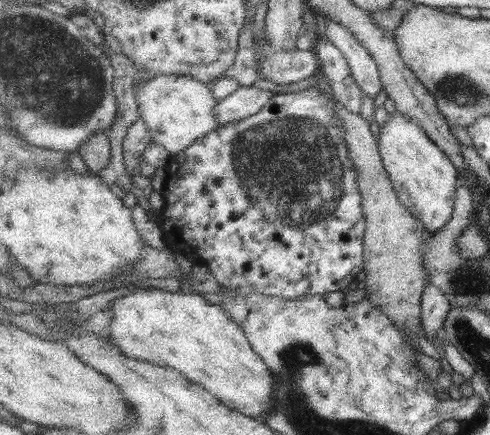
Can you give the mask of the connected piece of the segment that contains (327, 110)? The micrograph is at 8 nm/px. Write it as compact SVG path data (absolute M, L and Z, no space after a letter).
M312 86L296 93L275 94L267 105L263 106L263 110L255 116L221 125L182 153L173 156L168 171L170 175L161 192L165 204L160 211L158 222L163 238L171 251L189 254L195 261L207 266L222 288L231 287L245 295L259 293L297 299L343 290L345 286L349 286L353 280L356 280L359 272L363 272L363 269L366 268L364 239L367 221L366 212L363 209L363 195L359 191L359 171L350 157L345 133L343 133L343 123L335 115L333 101L329 99L327 93L323 93L317 87Z

